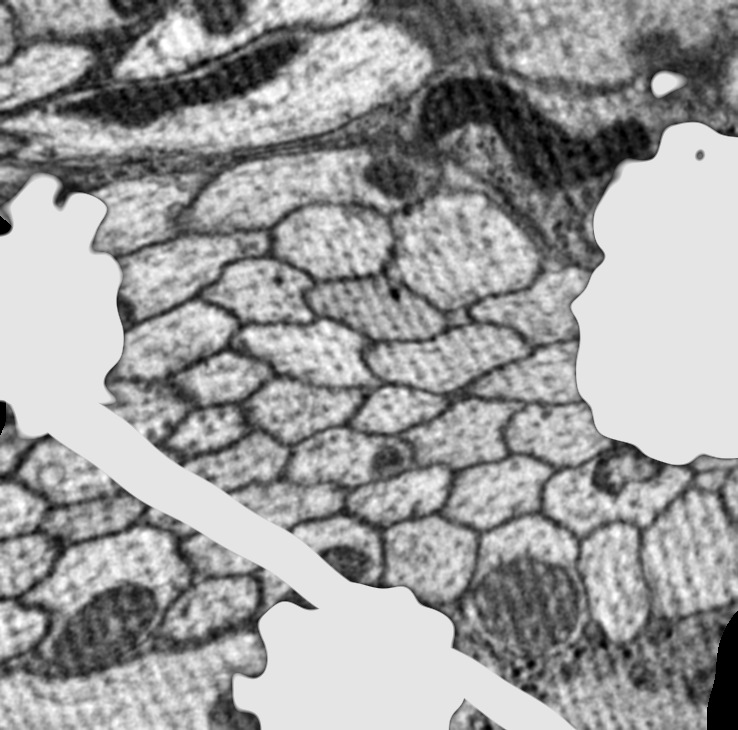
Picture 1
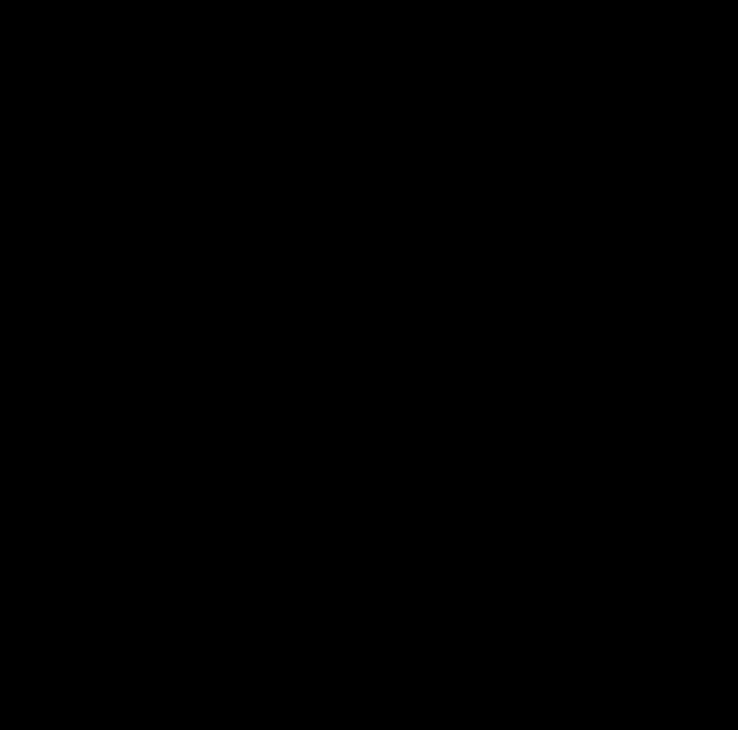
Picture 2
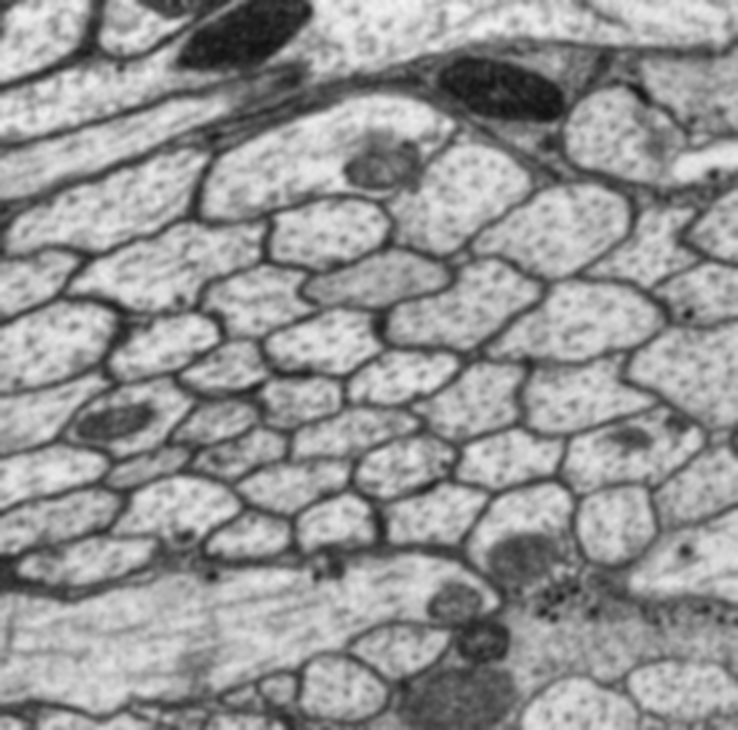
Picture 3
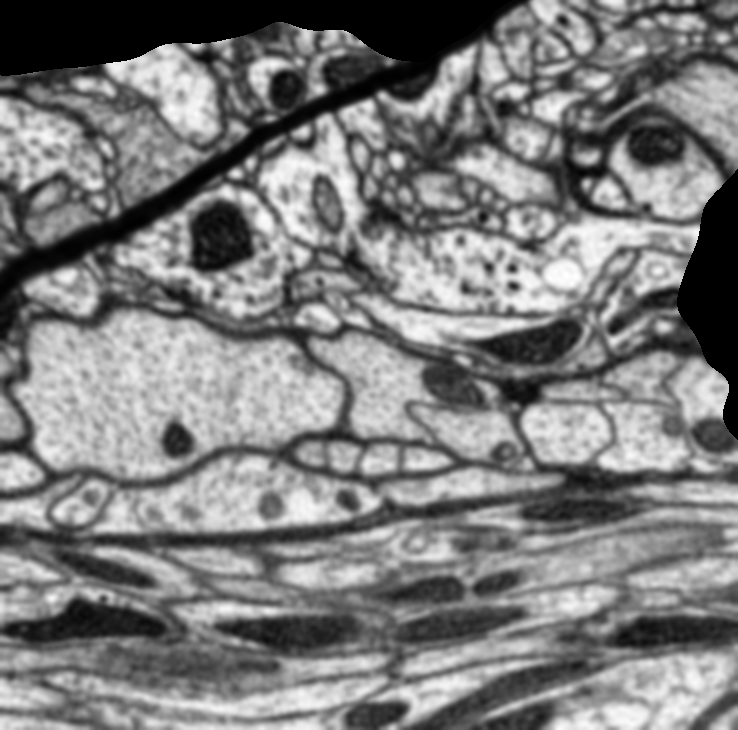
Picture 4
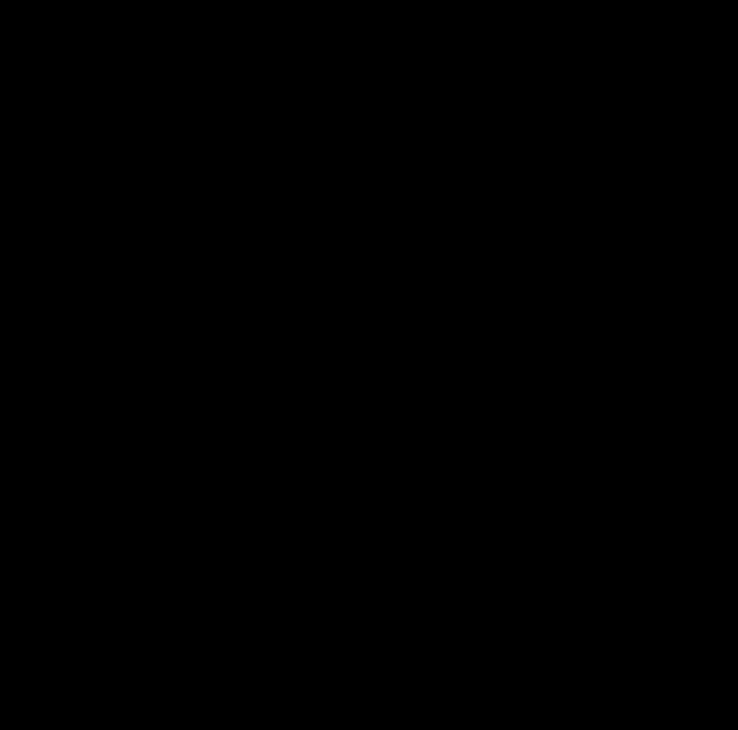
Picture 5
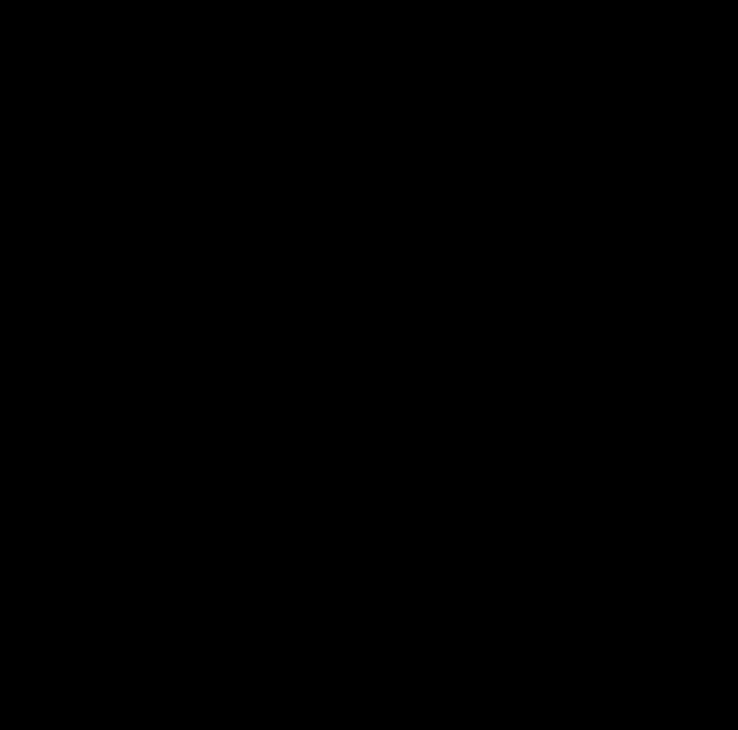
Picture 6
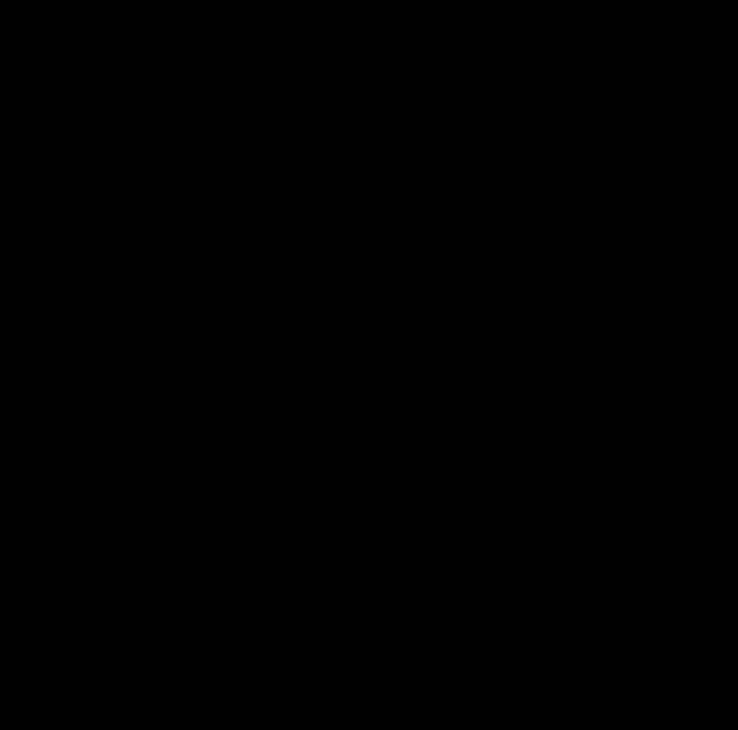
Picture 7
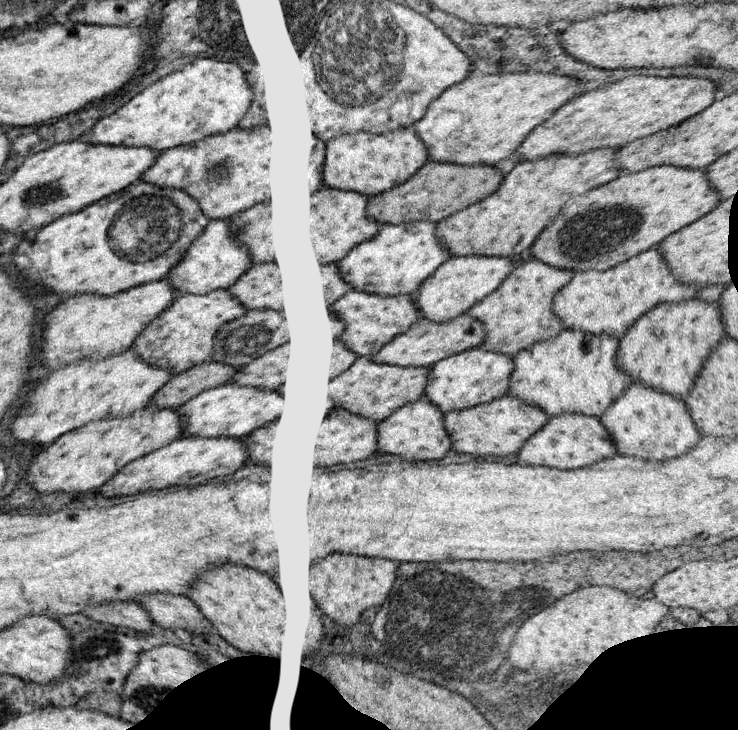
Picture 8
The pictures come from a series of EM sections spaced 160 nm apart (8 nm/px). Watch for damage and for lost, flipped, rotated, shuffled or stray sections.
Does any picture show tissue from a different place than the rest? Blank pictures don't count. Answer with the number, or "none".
4

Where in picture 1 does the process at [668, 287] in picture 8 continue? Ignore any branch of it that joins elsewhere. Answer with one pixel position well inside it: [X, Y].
[568, 433]

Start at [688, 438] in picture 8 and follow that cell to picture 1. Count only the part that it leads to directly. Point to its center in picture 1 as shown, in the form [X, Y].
[614, 590]

